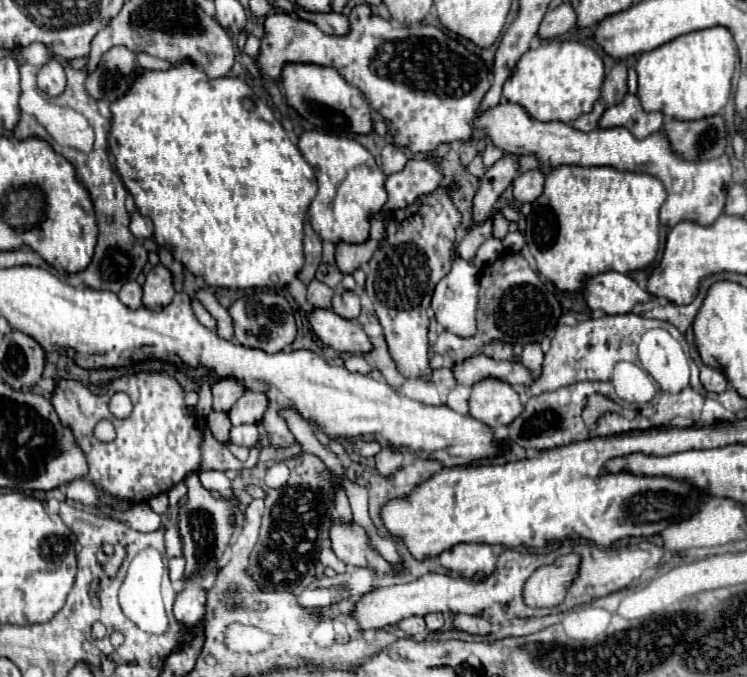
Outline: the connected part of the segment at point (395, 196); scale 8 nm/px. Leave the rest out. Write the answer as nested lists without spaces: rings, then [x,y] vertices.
[[[412,159],[400,173],[394,173],[386,179],[386,209],[404,209],[414,203],[420,195],[436,191],[436,187],[442,187],[442,173],[432,167],[426,159]]]

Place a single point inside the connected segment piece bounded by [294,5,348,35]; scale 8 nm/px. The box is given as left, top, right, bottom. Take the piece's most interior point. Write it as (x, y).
(332, 23)

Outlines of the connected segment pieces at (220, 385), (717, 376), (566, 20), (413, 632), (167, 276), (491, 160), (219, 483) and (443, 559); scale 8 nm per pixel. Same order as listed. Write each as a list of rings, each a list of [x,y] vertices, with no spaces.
[[[222,379],[218,383],[212,385],[212,395],[214,395],[214,411],[224,411],[228,413],[232,409],[232,405],[244,395],[244,387],[242,383],[238,383],[236,379]]]
[[[706,365],[700,369],[700,383],[704,385],[706,391],[714,391],[714,393],[724,393],[728,389],[726,377],[720,371]]]
[[[560,5],[554,11],[548,11],[538,27],[538,39],[554,39],[558,35],[564,35],[570,31],[576,23],[576,13],[570,5]]]
[[[408,617],[400,621],[398,627],[410,637],[426,637],[426,623],[422,617]]]
[[[156,265],[148,275],[144,283],[144,299],[142,303],[150,309],[162,309],[166,307],[175,296],[174,277],[172,271],[164,265]]]
[[[488,141],[486,143],[486,149],[484,149],[484,153],[482,153],[482,159],[484,159],[484,167],[492,167],[498,159],[502,159],[504,157],[504,151],[502,149],[498,149],[492,141]]]
[[[206,471],[200,473],[200,481],[206,489],[218,489],[220,495],[232,495],[232,483],[222,471]]]
[[[460,543],[454,549],[444,551],[438,559],[448,571],[458,573],[464,579],[474,579],[478,573],[492,575],[492,571],[496,571],[496,557],[492,545]]]

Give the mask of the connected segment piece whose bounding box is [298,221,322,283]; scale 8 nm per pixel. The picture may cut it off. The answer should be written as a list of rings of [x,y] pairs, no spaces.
[[[306,221],[304,225],[306,229],[306,237],[304,237],[304,255],[306,255],[306,265],[304,269],[298,273],[298,277],[304,283],[310,283],[314,279],[314,273],[322,261],[322,239],[314,233],[314,229],[310,227],[310,223]]]

